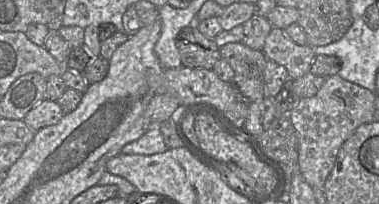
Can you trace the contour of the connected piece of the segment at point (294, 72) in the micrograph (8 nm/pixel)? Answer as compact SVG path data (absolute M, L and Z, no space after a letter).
M272 27L266 37L263 49L267 60L284 66L290 80L295 80L309 72L316 56L310 45L298 45L277 27Z

